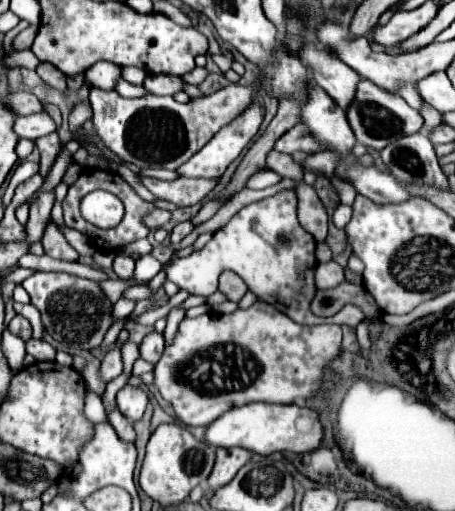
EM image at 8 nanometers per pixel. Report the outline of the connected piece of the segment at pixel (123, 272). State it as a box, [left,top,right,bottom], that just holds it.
[112,253,134,279]

